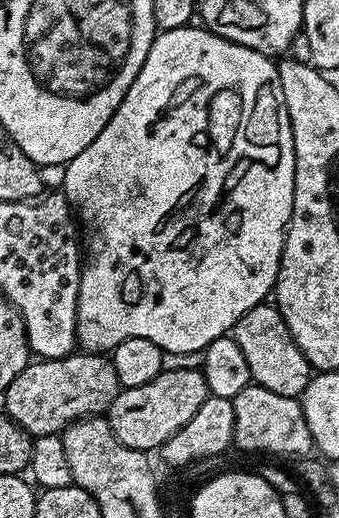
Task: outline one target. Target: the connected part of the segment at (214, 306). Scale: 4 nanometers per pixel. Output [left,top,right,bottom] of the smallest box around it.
[62,26,294,354]

